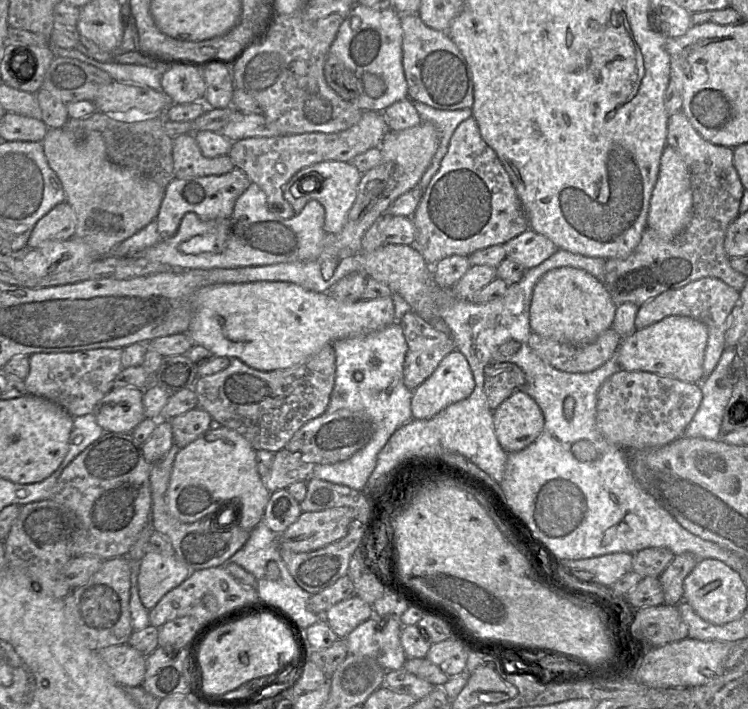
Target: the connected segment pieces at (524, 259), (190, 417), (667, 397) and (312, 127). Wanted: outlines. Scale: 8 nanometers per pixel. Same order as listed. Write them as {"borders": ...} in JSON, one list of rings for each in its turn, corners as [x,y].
{"borders":[[[[528,229],[504,244],[506,258],[533,268],[553,255],[558,247],[547,237]]],[[[196,407],[173,417],[169,421],[172,427],[174,444],[183,448],[210,429],[212,417],[205,410]]],[[[620,369],[598,390],[596,424],[610,444],[623,450],[657,448],[682,436],[701,401],[702,390],[698,383]]],[[[300,12],[278,15],[266,40],[249,48],[230,68],[235,88],[245,91],[259,103],[262,114],[278,128],[280,135],[336,133],[347,130],[359,122],[363,111],[337,95],[324,77],[326,58],[343,21],[338,13],[316,21],[306,19]]]]}

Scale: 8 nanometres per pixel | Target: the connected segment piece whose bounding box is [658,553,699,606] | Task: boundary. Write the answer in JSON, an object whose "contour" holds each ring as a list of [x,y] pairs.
{"contour":[[[691,553],[675,555],[673,561],[658,577],[664,593],[664,605],[677,606],[683,600],[684,580],[698,562],[699,559]]]}

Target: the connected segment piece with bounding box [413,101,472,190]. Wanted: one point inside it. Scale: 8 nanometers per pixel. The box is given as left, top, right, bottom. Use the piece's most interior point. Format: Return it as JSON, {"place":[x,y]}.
{"place":[445,121]}

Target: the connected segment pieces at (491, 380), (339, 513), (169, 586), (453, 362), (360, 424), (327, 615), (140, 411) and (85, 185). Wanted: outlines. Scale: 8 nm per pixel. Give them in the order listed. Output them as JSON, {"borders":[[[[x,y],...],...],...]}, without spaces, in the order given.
{"borders":[[[[498,362],[486,366],[484,390],[490,409],[494,412],[509,396],[523,390],[525,383],[525,374],[516,364]]],[[[345,506],[316,512],[302,512],[299,518],[281,534],[281,545],[295,553],[311,552],[344,538],[353,520],[353,511]]],[[[148,550],[139,561],[138,574],[138,593],[144,607],[151,610],[167,592],[179,586],[191,572],[175,554],[165,556]]],[[[457,349],[447,354],[435,371],[412,394],[411,410],[414,419],[429,419],[455,402],[466,399],[473,392],[475,380],[466,357]]],[[[341,409],[334,413],[324,413],[304,424],[285,445],[284,449],[300,454],[303,460],[316,465],[335,464],[345,461],[361,450],[372,438],[374,433],[373,422],[363,413]]],[[[356,595],[334,604],[324,613],[323,619],[338,638],[346,638],[359,624],[373,615],[372,605]]],[[[136,387],[112,388],[95,405],[93,414],[106,432],[129,432],[145,419],[144,389]]],[[[48,128],[41,143],[76,214],[74,237],[87,243],[97,256],[111,254],[118,244],[156,219],[165,188],[138,170],[111,161],[99,131],[75,135],[64,128]]]]}

